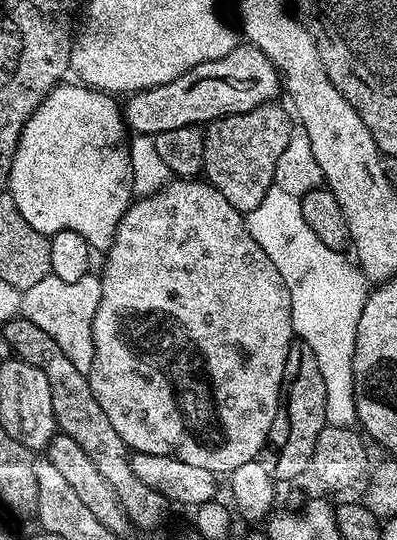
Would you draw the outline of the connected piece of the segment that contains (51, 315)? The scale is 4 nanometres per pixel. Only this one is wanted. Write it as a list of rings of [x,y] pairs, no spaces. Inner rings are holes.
[[[51,275],[40,279],[36,287],[23,292],[21,312],[29,321],[48,331],[48,335],[52,335],[56,343],[60,343],[60,351],[64,351],[64,355],[68,355],[68,359],[76,363],[76,371],[89,374],[94,362],[92,325],[101,298],[101,276],[91,275],[84,279],[76,279],[76,283],[64,283],[64,279],[56,279]]]

